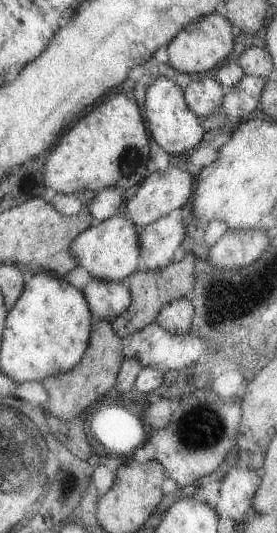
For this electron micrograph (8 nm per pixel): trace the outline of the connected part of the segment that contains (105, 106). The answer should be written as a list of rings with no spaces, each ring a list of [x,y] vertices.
[[[112,93],[74,126],[70,126],[46,156],[42,169],[44,186],[56,193],[89,190],[97,193],[106,187],[138,185],[145,177],[148,136],[136,101],[127,94]]]

